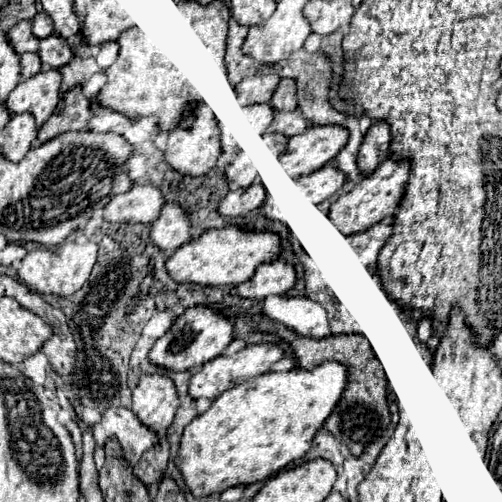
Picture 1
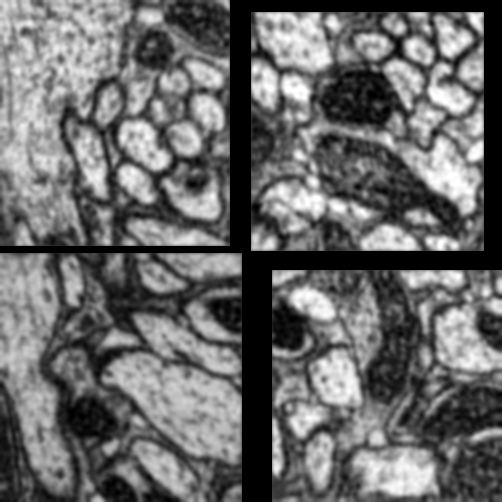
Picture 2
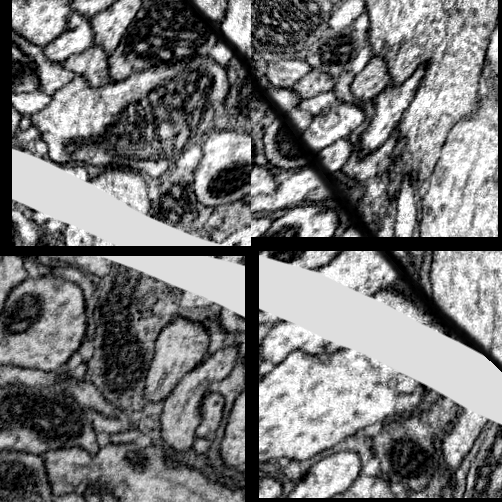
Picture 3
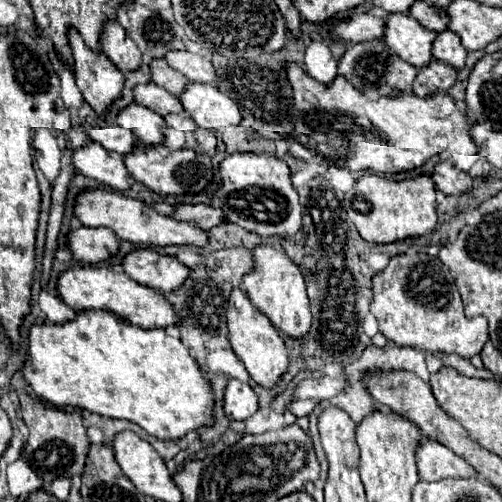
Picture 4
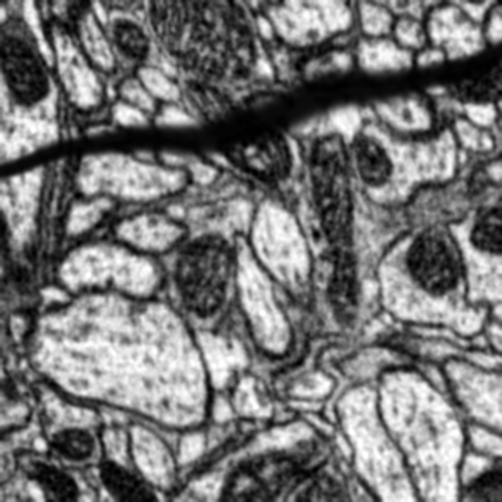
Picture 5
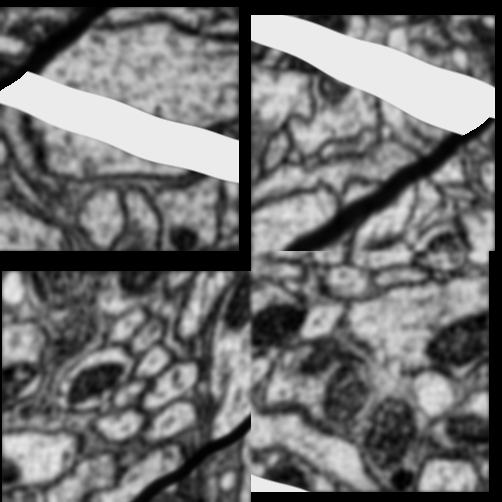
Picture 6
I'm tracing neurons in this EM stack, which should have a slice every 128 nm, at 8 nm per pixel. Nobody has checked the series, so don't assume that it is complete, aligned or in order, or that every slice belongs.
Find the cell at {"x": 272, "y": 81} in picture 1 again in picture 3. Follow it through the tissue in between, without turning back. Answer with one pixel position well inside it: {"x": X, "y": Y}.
{"x": 285, "y": 74}

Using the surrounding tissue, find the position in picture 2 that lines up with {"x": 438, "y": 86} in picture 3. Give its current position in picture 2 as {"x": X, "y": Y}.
{"x": 39, "y": 112}

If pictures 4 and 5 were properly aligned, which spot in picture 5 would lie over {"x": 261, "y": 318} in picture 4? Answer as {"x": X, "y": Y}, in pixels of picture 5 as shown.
{"x": 272, "y": 304}

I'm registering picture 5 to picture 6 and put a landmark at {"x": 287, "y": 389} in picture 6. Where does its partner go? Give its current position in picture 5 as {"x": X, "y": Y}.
{"x": 438, "y": 147}

